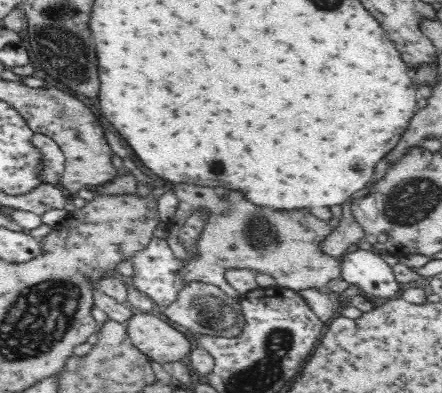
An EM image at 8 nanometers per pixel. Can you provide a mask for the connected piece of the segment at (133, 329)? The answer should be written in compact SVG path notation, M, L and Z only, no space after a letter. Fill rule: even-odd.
M138 314L128 322L128 336L140 352L160 364L176 364L192 354L192 342L158 318L158 314Z

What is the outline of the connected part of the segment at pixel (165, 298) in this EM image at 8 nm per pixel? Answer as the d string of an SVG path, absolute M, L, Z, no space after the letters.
M152 238L152 242L144 250L140 250L130 262L134 266L134 276L132 276L134 288L138 290L138 294L144 294L150 300L154 300L158 310L164 310L164 308L176 304L176 300L180 300L180 294L188 288L186 278L182 278L182 274L180 274L188 266L188 260L184 260L184 262L176 260L164 240Z

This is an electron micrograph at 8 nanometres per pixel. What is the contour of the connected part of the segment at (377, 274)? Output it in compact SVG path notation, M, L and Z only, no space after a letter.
M350 248L344 256L344 280L348 284L358 286L364 296L380 296L380 298L394 298L398 296L400 284L394 280L392 268L380 260L380 256L360 250L360 248Z

